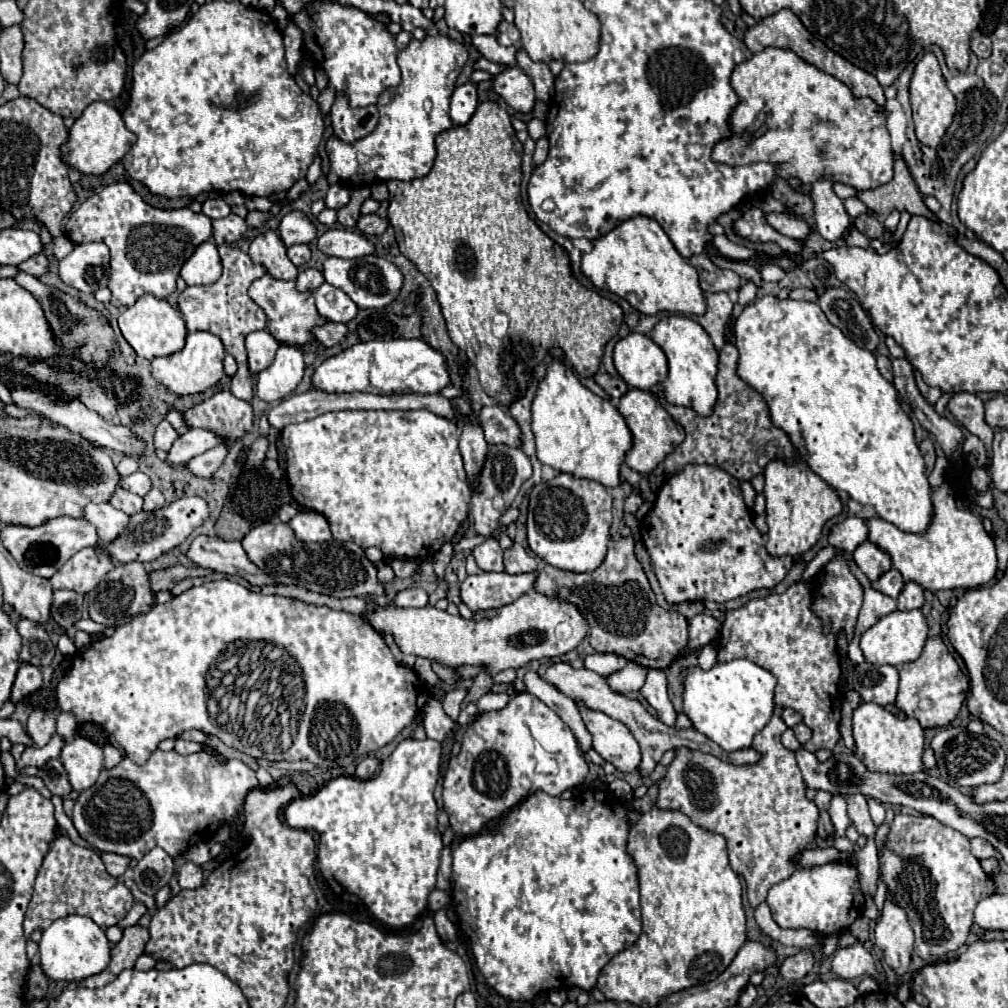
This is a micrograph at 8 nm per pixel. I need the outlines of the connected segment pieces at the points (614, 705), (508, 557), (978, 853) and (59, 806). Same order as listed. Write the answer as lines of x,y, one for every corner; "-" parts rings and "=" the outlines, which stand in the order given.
554,663
546,669
546,673
542,675
548,683
552,683
554,687
558,687
564,695
572,697
574,701
582,699
586,703
586,707
590,709
596,709
596,711
602,711
606,715
610,715
612,719
618,719
622,721
630,731
632,735
636,737
636,741
640,743
640,749
642,749
642,763
640,763
640,777
648,777
654,767
658,765
660,757
668,751
668,749
674,749
674,747
688,747
688,749
698,749
698,751
704,751
704,753
710,753
710,755
716,755
720,757
722,761
730,761
734,765
746,765
746,763
756,763
760,759
760,755
754,751
754,749
742,749
742,751
724,751
722,747
718,747
714,741
706,739
706,735
694,731
694,727
690,729
678,729
678,727
668,727
664,725
658,717
650,715
648,709
636,701
636,699
628,699
626,695
622,693
616,693
610,689
610,685
606,683
606,679
594,671
588,671
588,669
572,669
568,663
=
514,543
510,549
504,551
504,567
506,567
506,573
510,575
528,573
536,569
536,559
530,557
522,545
=
970,839
970,851
976,859
986,859
986,857
996,855
994,847
990,847
990,843
986,843
986,839
=
53,796
51,799
55,808
55,819
57,821
57,825
60,829
65,830
64,833
68,835
68,837
77,845
90,848
88,842
84,841
75,829
71,818
69,818
63,809
63,800
58,796

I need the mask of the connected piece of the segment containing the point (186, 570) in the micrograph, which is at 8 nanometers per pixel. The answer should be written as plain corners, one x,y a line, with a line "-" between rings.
176,565
176,567
168,567
168,569
160,569
160,571
152,571
150,573
150,585
154,587
154,591
170,591
178,581
186,579
186,577
206,577
212,575
214,571
204,569
204,567
184,567
184,565

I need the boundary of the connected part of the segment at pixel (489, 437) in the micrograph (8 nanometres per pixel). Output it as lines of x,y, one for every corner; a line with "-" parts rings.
484,405
478,413
480,425
484,429
484,437
492,445
508,445
522,447
522,431
518,421
496,405

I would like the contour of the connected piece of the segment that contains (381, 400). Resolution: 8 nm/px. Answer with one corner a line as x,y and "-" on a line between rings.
320,389
306,391
302,395
292,395
282,399
278,405
274,405
268,411
268,423
276,429
282,431
290,423
306,421
316,415
328,413
328,411
342,411
342,409
428,409
448,421
460,423
460,411
450,403
450,399
442,395
372,395
372,393
326,393

